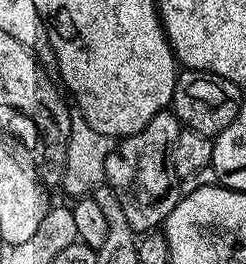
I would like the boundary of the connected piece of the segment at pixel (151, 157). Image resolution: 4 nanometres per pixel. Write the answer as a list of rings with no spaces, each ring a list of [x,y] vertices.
[[[173,110],[161,111],[140,133],[125,136],[119,147],[117,144],[116,153],[107,157],[105,182],[115,191],[123,205],[124,217],[128,217],[128,225],[135,233],[161,228],[180,198],[180,176],[172,165],[172,145],[176,145],[176,137],[183,129]]]

